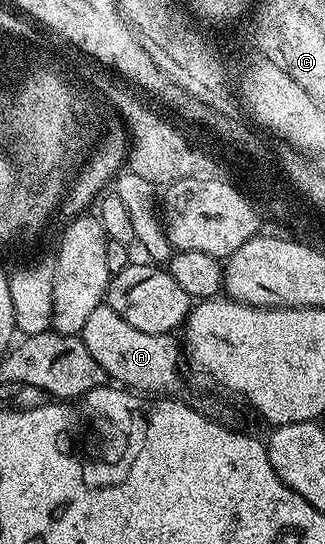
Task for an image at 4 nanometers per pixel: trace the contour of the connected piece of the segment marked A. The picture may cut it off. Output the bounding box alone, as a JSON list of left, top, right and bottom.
[81,305,181,393]

